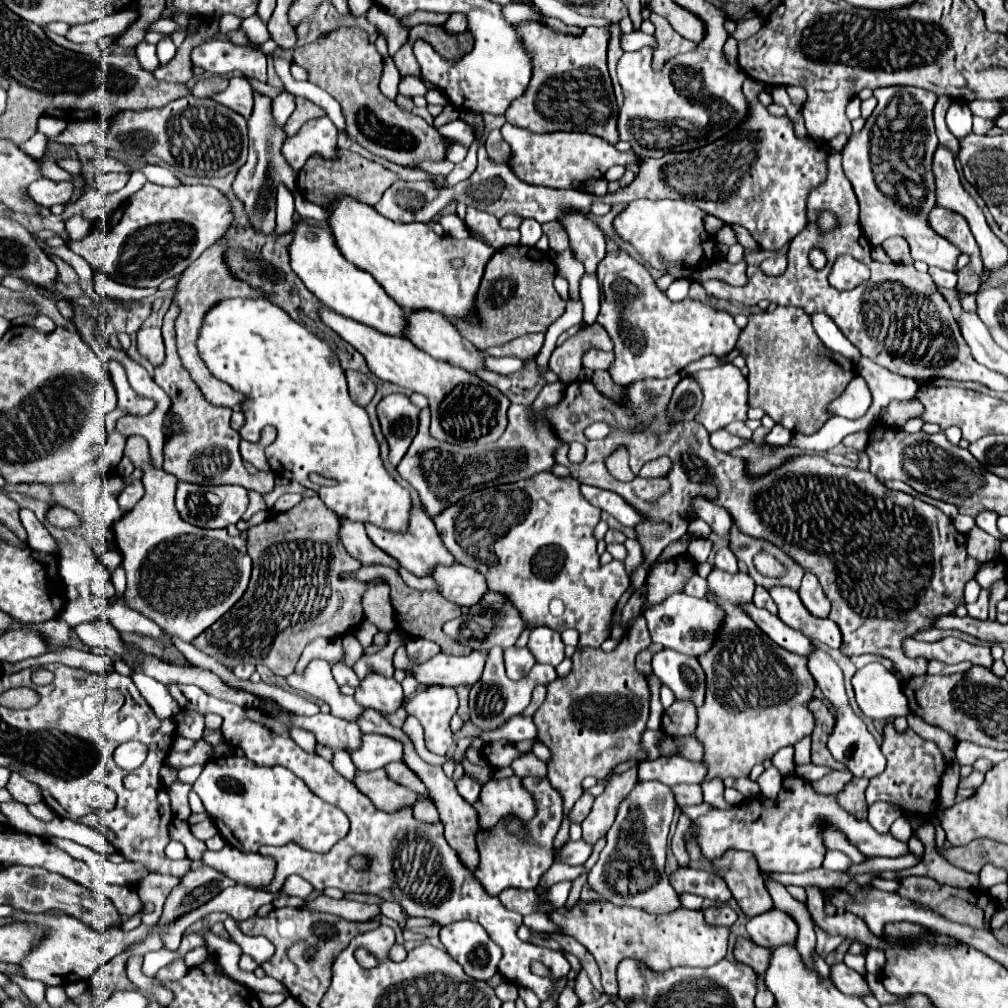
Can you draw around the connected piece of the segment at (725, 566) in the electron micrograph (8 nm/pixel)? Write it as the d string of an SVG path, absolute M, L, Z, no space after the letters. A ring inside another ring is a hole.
M722 548L722 550L716 554L716 568L726 570L726 572L730 572L730 574L738 572L736 558L734 558L734 554L732 554L728 548Z

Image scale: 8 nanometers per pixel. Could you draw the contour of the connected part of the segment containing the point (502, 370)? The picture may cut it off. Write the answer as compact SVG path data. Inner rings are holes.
M484 356L484 370L508 376L518 372L524 366L520 358L494 358L494 356Z

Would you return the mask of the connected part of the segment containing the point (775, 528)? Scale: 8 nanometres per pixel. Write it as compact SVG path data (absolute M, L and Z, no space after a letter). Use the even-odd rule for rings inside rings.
M676 374L672 378L628 384L624 386L624 402L614 402L602 396L590 380L572 382L558 406L532 414L532 420L536 420L536 416L548 420L556 438L562 442L554 450L554 460L568 466L572 478L580 484L622 494L616 478L612 478L606 470L604 458L620 444L630 448L630 468L636 478L630 482L634 498L632 492L626 494L626 498L644 516L648 514L646 518L654 528L648 530L648 522L636 526L646 562L632 576L634 588L638 590L644 584L646 568L660 556L662 548L686 534L688 524L694 520L688 500L704 492L704 496L712 496L712 500L732 514L744 534L774 542L800 566L818 576L828 600L832 602L830 618L840 626L844 636L844 644L840 648L842 654L884 656L892 660L900 682L922 676L928 662L908 660L900 644L918 630L930 628L936 616L952 614L956 606L964 602L964 586L982 566L968 556L966 536L960 534L950 520L950 532L940 534L938 516L942 516L942 512L938 508L926 502L920 504L918 498L904 492L888 490L870 472L834 466L822 456L796 456L768 476L750 480L744 472L742 460L710 446L704 426L698 422L668 420L668 402L678 382L680 376ZM664 392L666 398L658 400ZM646 412L658 412L660 422L654 418L646 422ZM574 416L578 418L576 422L572 420ZM598 420L612 424L616 430L604 440L586 438L584 428ZM634 424L652 424L652 430L646 436L624 432L624 428ZM574 440L586 446L586 458L578 466L568 462L566 456L568 444ZM660 456L668 456L672 460L668 476L648 480L638 478L640 468Z

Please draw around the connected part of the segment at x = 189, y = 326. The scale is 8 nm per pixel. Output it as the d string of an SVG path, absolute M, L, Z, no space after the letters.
M218 240L216 244L212 244L202 256L200 260L192 262L184 274L180 276L180 282L176 286L176 294L174 294L174 302L180 308L180 314L174 322L176 328L176 346L178 346L178 354L180 360L184 364L184 368L188 370L190 378L198 384L198 388L204 392L204 398L214 404L214 406L238 406L238 396L236 392L232 392L232 388L228 388L224 382L216 380L208 368L204 368L204 362L200 360L198 352L196 352L196 336L200 332L200 324L204 320L204 312L208 312L208 308L212 308L212 304L216 304L216 300L224 300L224 298L234 298L234 296L248 296L248 298L262 298L262 292L256 292L252 288L248 288L242 280L236 280L230 276L226 264L224 264L224 242Z

